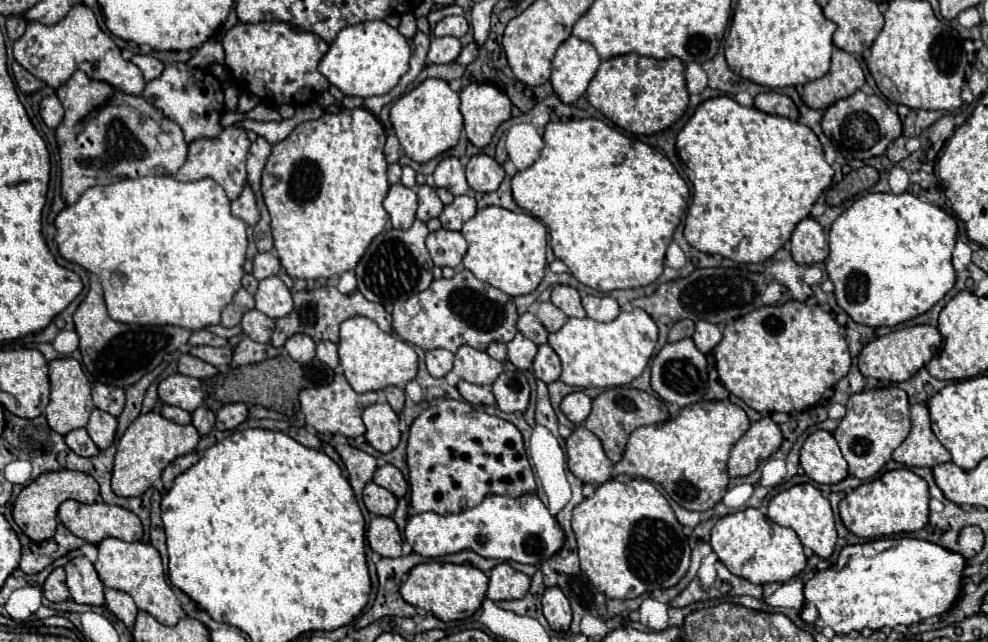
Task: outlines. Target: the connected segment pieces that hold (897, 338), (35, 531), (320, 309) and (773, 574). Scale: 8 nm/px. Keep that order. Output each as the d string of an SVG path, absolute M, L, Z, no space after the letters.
M913 325L913 327L905 327L899 331L893 331L889 335L877 337L871 343L867 343L863 347L863 351L859 353L859 369L863 373L863 377L875 377L879 381L893 381L893 383L901 383L907 381L909 377L913 377L921 367L925 367L933 355L939 351L943 339L939 335L939 331L931 325Z
M69 469L47 471L39 475L33 483L23 487L23 491L17 495L13 505L13 519L29 539L47 541L56 533L58 518L55 513L63 501L75 499L79 503L95 503L97 497L99 497L99 483L91 475L81 471L69 471Z
M319 287L319 289L313 289L313 291L299 291L299 293L293 293L293 301L295 301L295 309L277 319L275 321L275 331L273 331L273 337L271 337L271 345L273 347L283 347L283 343L295 335L295 333L305 333L309 335L313 341L321 341L321 339L329 339L333 343L339 341L339 325L349 319L349 317L355 317L355 315L363 315L363 317L369 317L373 319L383 331L391 331L391 315L383 309L381 303L371 303L367 301L359 291L351 293L351 295L341 295L335 287Z
M745 509L717 519L711 531L711 547L717 553L719 561L737 577L743 577L751 583L783 583L795 577L807 563L803 545L797 533L789 527L773 523L759 509Z

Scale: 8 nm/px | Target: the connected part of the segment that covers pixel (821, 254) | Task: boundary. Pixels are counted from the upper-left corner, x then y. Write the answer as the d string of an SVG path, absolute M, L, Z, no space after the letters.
M807 217L795 227L791 235L791 253L799 265L825 261L829 255L829 243L825 239L823 227L815 219Z

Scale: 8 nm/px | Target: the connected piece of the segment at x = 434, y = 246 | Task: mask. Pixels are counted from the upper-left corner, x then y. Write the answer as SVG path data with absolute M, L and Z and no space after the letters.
M431 231L427 235L427 249L431 253L431 259L439 267L457 267L461 265L461 259L467 251L467 241L459 231Z

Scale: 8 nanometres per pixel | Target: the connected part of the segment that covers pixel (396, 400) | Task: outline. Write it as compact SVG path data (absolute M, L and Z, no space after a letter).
M385 387L383 393L385 393L387 403L391 405L391 409L393 409L395 413L401 413L403 403L405 403L405 391L399 389L399 387Z

